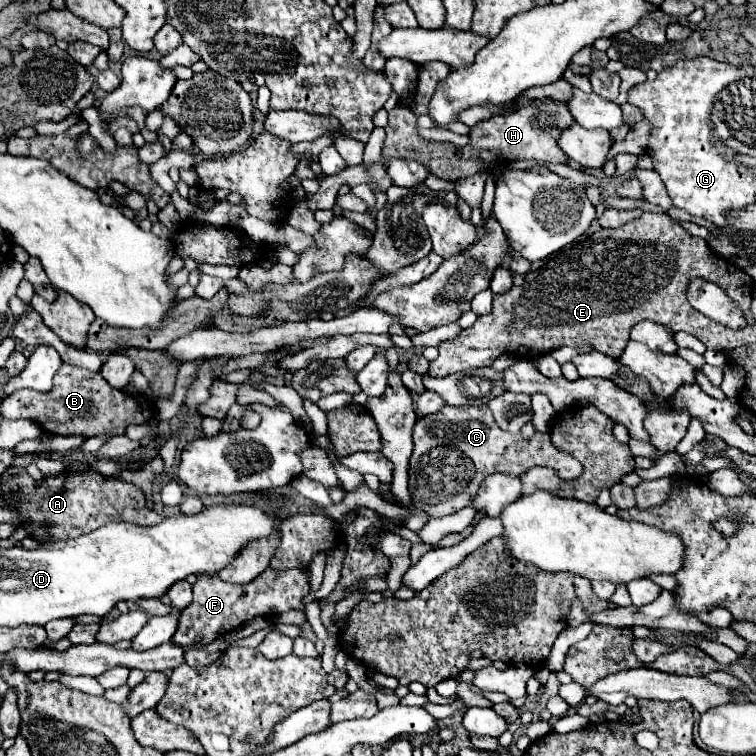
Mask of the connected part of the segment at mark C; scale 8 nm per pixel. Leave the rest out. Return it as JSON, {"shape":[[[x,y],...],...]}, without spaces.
{"shape":[[[445,405],[439,413],[421,417],[413,433],[413,455],[409,467],[409,489],[413,507],[423,509],[431,517],[451,515],[467,505],[473,505],[483,477],[491,473],[521,475],[531,467],[553,467],[561,477],[575,479],[581,475],[579,461],[561,453],[547,431],[535,431],[533,437],[507,433],[499,429],[487,405],[481,407],[451,407]]]}

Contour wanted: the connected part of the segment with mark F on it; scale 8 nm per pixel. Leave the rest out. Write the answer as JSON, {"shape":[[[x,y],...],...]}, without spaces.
{"shape":[[[267,569],[263,575],[259,575],[255,581],[247,585],[231,585],[221,581],[217,575],[197,577],[197,583],[193,585],[193,603],[183,611],[183,617],[179,619],[173,643],[187,647],[197,643],[201,635],[203,643],[211,643],[215,637],[239,629],[245,621],[257,615],[271,617],[285,613],[289,609],[303,609],[301,599],[307,593],[309,593],[309,579],[307,573],[299,569],[289,569],[287,573],[271,573],[271,569]]]}

